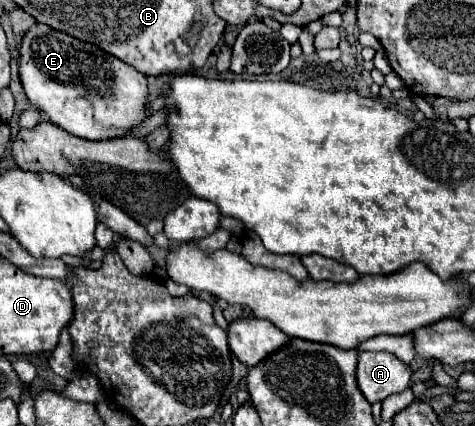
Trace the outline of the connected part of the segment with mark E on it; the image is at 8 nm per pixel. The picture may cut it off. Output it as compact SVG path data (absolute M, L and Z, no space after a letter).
M35 24L25 34L21 44L19 74L29 102L35 108L43 110L53 124L65 128L75 136L83 136L85 140L111 140L115 136L125 136L129 134L129 130L137 128L149 116L147 114L149 84L145 74L137 72L129 64L111 56L109 52L103 52L101 48L81 42L65 32L47 28L45 24Z

